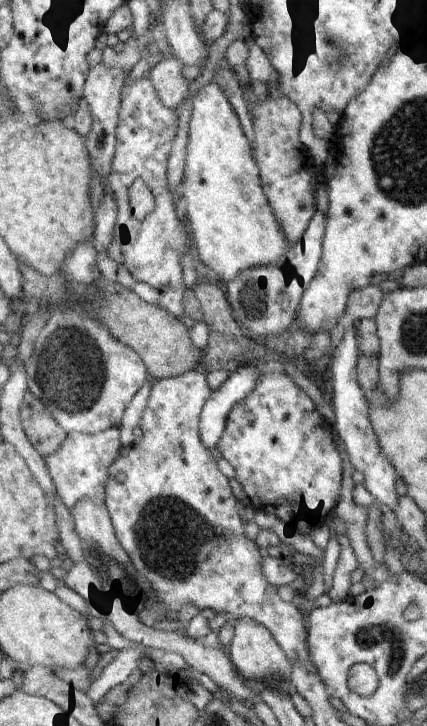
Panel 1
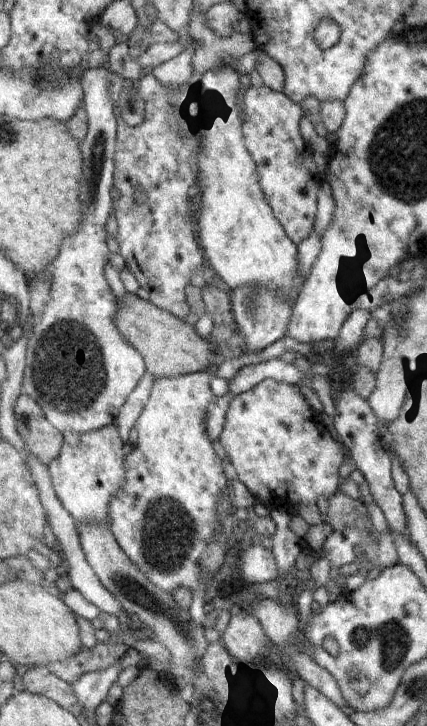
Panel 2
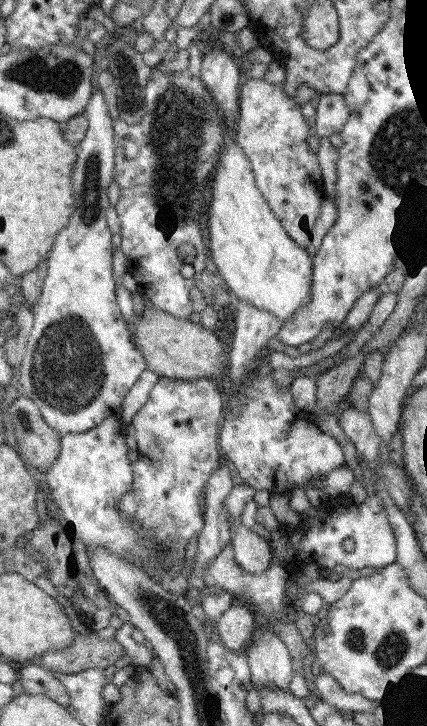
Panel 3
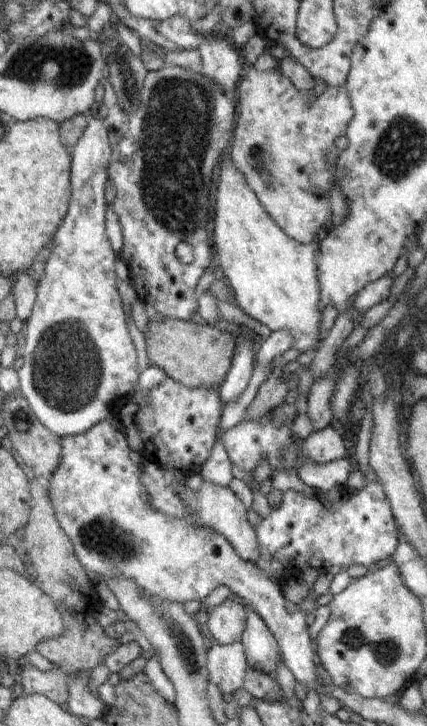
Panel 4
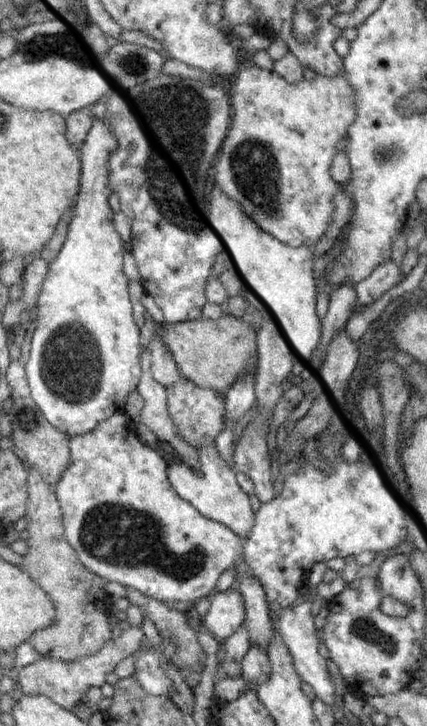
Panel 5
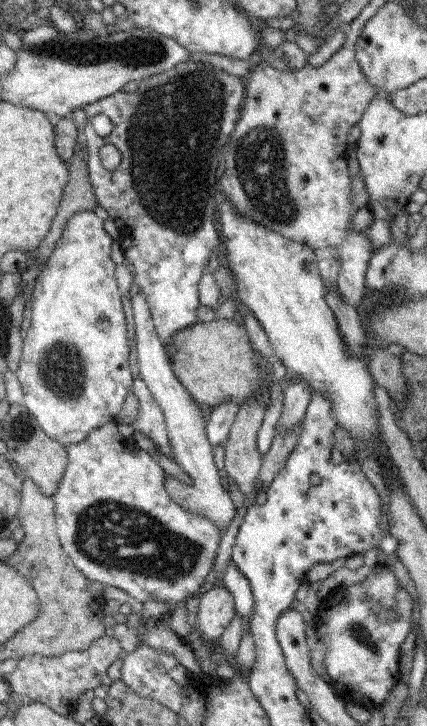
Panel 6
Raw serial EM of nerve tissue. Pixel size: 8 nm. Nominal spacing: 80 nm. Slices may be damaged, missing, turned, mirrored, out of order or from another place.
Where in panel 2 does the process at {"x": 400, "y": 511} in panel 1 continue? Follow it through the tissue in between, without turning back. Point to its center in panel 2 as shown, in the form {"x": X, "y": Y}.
{"x": 420, "y": 527}

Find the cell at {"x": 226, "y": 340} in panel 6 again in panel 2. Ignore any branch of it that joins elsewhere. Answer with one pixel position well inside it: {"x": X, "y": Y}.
{"x": 172, "y": 348}

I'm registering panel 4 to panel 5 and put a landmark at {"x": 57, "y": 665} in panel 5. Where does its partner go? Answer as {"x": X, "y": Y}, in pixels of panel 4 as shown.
{"x": 54, "y": 667}

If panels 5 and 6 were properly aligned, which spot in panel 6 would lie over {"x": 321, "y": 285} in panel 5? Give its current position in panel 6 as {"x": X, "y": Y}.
{"x": 328, "y": 279}

